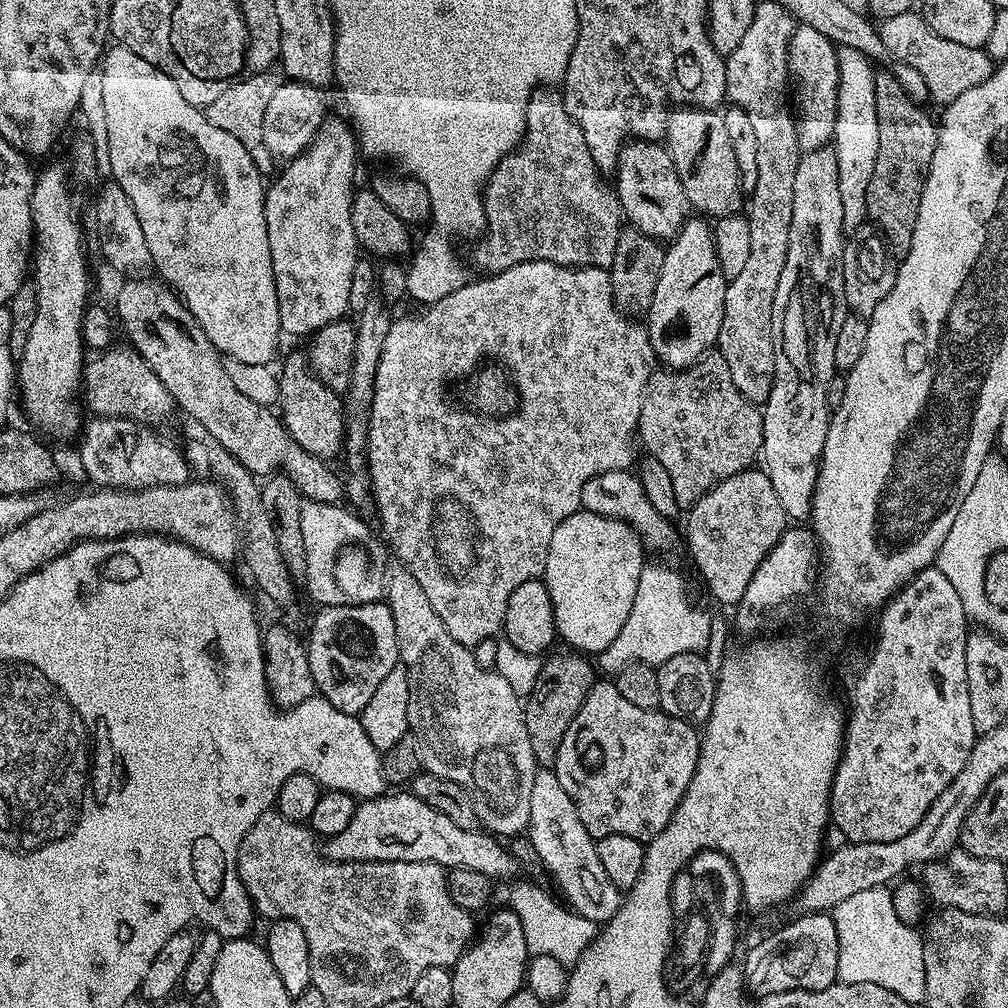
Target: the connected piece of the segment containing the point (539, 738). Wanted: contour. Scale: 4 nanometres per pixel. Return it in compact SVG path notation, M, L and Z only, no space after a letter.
M568 652L568 655L556 654L552 658L547 657L541 665L539 678L535 682L532 695L527 697L524 707L524 721L526 722L527 734L530 737L531 750L534 751L535 760L539 767L553 767L556 762L558 747L565 738L566 730L569 729L570 722L582 708L582 703L586 700L586 695L596 683L594 670L587 661L587 657L576 652Z

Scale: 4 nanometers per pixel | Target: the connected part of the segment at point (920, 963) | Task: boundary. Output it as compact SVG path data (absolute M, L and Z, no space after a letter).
M877 886L862 890L846 898L830 912L838 930L839 983L874 982L874 986L886 986L894 990L898 998L906 998L914 1006L925 1003L926 966L924 965L924 941L915 927L902 922L895 913L892 892Z

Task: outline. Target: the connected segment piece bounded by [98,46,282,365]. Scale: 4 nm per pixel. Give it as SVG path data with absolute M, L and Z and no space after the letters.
M123 46L112 47L105 51L98 68L102 74L102 99L106 108L107 137L112 167L111 179L118 186L122 186L122 190L126 192L126 198L130 198L134 206L134 214L138 214L138 222L142 222L142 234L146 234L146 246L150 246L151 267L160 271L159 279L183 300L190 314L194 314L198 326L206 330L206 338L210 338L210 342L214 342L214 346L227 359L271 365L272 359L276 356L276 347L282 339L282 333L278 318L278 294L274 286L274 270L270 262L270 244L264 217L266 180L260 177L260 168L256 165L255 158L252 157L255 155L246 146L242 146L238 138L226 134L226 130L221 130L219 126L214 126L214 122L210 122L210 118L206 118L197 105L186 102L174 78L170 78L162 70L146 62L146 58L138 58L134 50Z

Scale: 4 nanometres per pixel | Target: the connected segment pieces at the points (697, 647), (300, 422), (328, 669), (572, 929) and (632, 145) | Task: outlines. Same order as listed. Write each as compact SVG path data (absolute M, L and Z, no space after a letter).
M652 562L645 563L642 574L638 578L638 590L634 594L634 606L630 606L630 614L626 617L626 622L622 626L622 630L618 630L618 638L614 638L614 642L610 642L610 646L606 646L604 652L599 653L598 660L600 664L605 668L608 674L616 674L620 669L627 666L630 663L646 663L653 666L659 666L665 664L670 658L674 658L674 654L686 654L687 652L699 652L705 651L704 647L707 646L712 640L712 620L699 608L698 605L692 601L692 596L688 593L688 584L684 581L684 576L680 572L675 572L672 568L667 568L664 564L652 564Z
M303 351L292 352L284 360L284 369L279 369L280 398L278 412L284 422L284 429L292 435L294 442L302 446L319 460L329 462L346 444L346 404L341 393L330 390L320 381L308 364L308 357Z
M387 603L355 604L354 606L321 607L320 613L312 620L312 633L306 636L310 674L314 674L316 691L338 710L359 717L364 711L366 702L374 698L374 690L382 686L382 678L390 674L390 670L398 667L400 651L398 650L398 634L394 630L394 618Z
M518 882L507 900L512 912L518 914L525 935L527 950L533 956L552 956L565 968L571 968L588 948L598 931L597 921L586 919L563 903L558 904L544 889L530 882Z
M639 138L625 143L624 149L620 151L615 176L614 191L620 202L623 219L631 227L642 230L642 234L668 242L679 234L682 225L690 219L686 190L682 190L678 170L674 170L674 162L663 143Z

